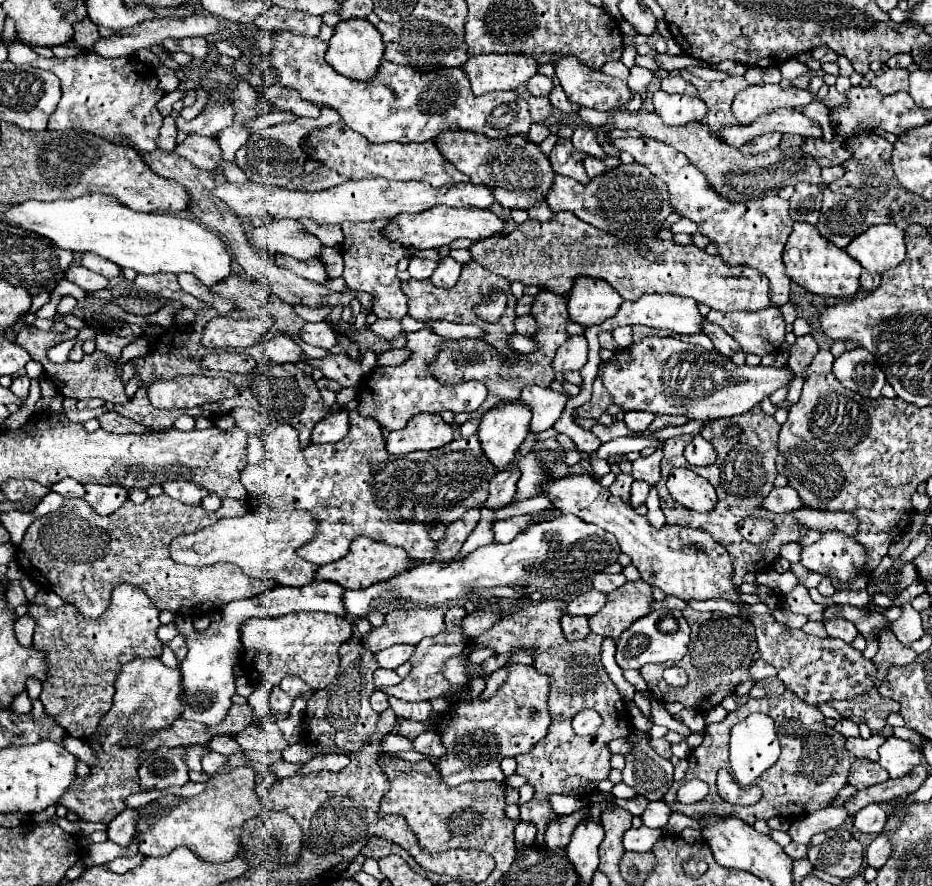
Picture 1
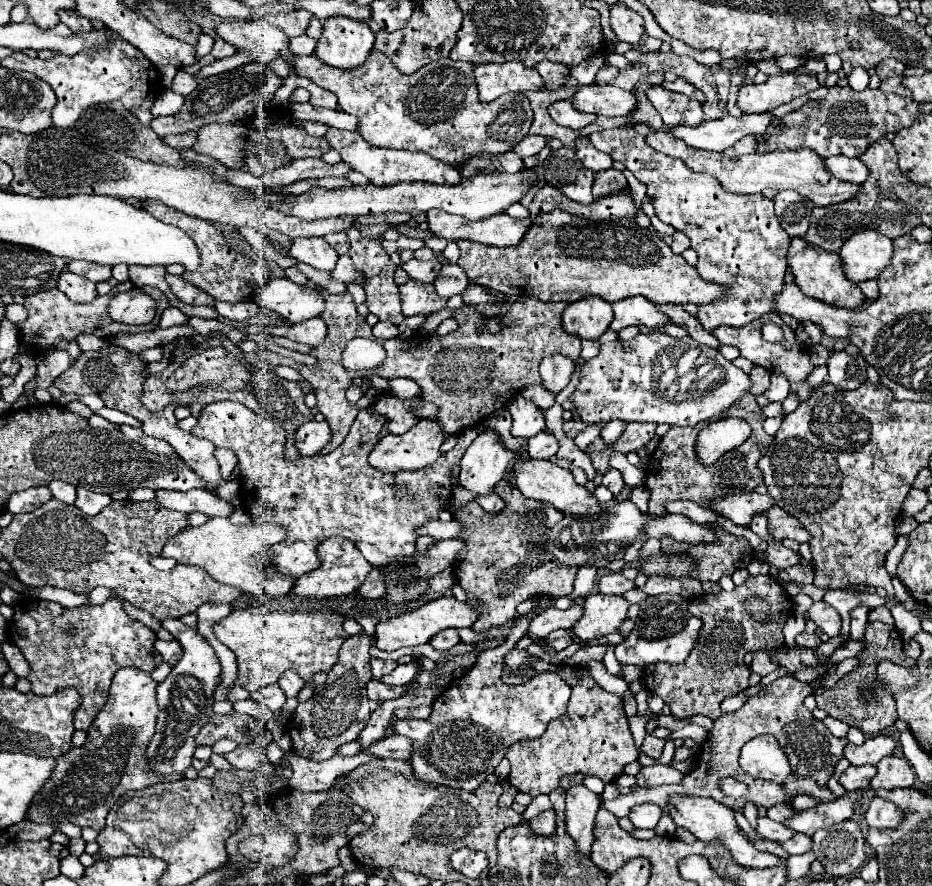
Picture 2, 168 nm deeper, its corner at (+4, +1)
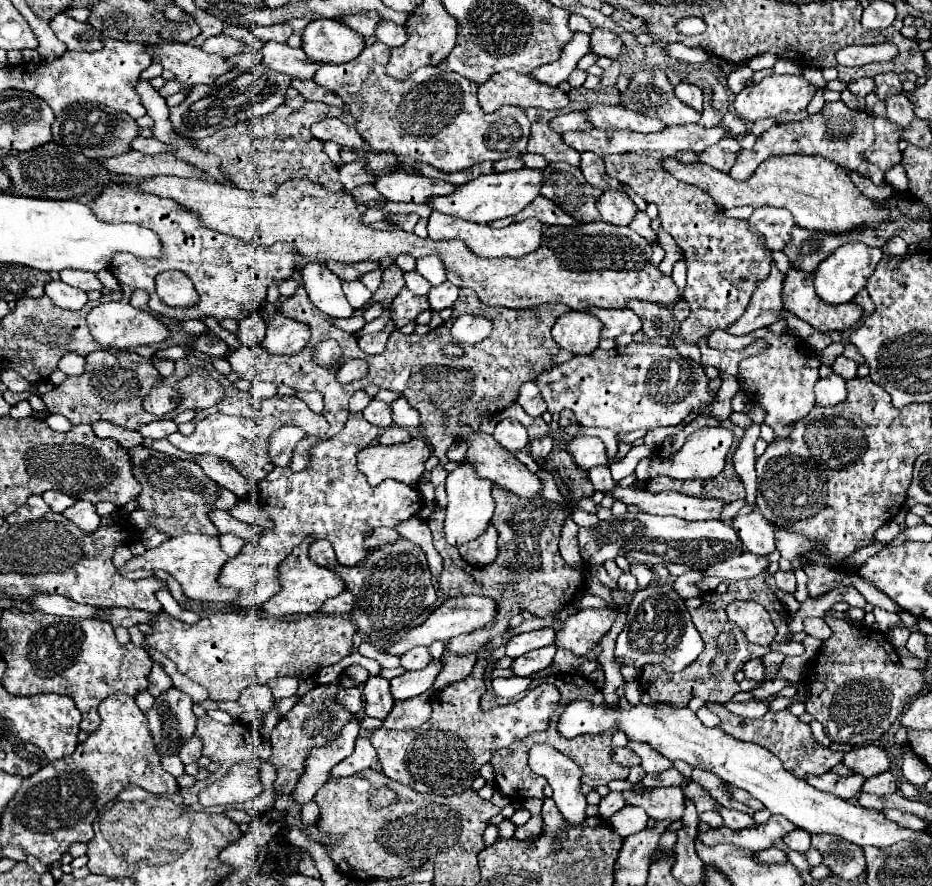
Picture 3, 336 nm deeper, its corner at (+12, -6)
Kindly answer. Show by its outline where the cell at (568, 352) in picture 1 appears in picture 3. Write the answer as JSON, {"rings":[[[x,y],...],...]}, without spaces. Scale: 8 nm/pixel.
{"rings":[[[527,381],[527,385],[519,389],[519,397],[515,403],[519,403],[523,411],[531,417],[539,417],[547,411],[547,405],[543,405],[543,399],[539,397],[539,387],[535,385],[535,381]]]}

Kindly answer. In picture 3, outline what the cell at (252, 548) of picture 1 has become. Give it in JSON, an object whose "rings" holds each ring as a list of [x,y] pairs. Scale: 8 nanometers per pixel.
{"rings":[[[183,535],[183,537],[171,537],[167,541],[163,541],[159,547],[155,549],[147,549],[143,555],[135,555],[125,563],[127,571],[135,571],[135,569],[151,569],[151,571],[167,571],[183,589],[185,597],[195,599],[195,601],[221,601],[227,603],[231,601],[231,597],[235,597],[235,593],[231,593],[231,589],[219,589],[217,583],[217,575],[221,571],[221,567],[225,565],[229,557],[221,551],[219,547],[219,537],[209,537],[209,535]]]}

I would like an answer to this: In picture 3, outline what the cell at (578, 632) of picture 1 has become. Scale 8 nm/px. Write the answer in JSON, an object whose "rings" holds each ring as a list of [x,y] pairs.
{"rings":[[[551,645],[551,647],[543,647],[543,649],[535,649],[531,653],[525,653],[523,657],[515,659],[511,663],[511,671],[513,671],[513,677],[527,677],[527,675],[533,675],[545,667],[551,665],[553,657],[555,657],[555,651],[557,647]]]}

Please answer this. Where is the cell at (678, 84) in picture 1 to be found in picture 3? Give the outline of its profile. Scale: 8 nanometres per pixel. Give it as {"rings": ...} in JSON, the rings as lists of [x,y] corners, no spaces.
{"rings":[[[683,81],[683,83],[679,83],[679,85],[675,87],[675,95],[677,95],[681,101],[685,101],[687,105],[695,107],[699,113],[703,111],[703,91],[701,91],[697,85]]]}

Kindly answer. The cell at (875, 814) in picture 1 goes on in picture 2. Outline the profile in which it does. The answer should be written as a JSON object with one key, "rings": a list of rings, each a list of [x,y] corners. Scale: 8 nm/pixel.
{"rings":[[[875,796],[865,812],[865,822],[871,828],[895,828],[901,822],[903,814],[891,802]]]}

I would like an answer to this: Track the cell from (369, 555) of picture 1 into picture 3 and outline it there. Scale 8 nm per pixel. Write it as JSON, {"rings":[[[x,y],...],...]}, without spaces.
{"rings":[[[302,542],[287,555],[285,561],[279,563],[279,585],[281,585],[281,591],[277,595],[273,595],[269,601],[263,603],[261,609],[267,615],[283,617],[283,615],[293,615],[293,613],[315,613],[315,611],[319,611],[319,607],[323,605],[325,599],[337,597],[345,589],[343,581],[339,581],[339,577],[335,577],[335,573],[315,565],[307,557],[308,548],[308,543]]]}

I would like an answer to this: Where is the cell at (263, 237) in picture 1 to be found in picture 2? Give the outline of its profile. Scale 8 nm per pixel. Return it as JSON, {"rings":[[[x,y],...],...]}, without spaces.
{"rings":[[[295,238],[293,240],[293,258],[313,268],[331,272],[335,268],[337,256],[339,254],[323,238]]]}

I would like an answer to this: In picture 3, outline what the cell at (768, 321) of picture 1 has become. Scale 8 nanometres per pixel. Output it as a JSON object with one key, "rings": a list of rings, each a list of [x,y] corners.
{"rings":[[[767,327],[757,329],[749,335],[735,337],[725,333],[723,329],[717,329],[709,335],[709,347],[711,349],[745,349],[755,341],[765,341],[767,349],[763,353],[757,353],[753,357],[745,357],[739,363],[739,389],[749,397],[751,403],[757,403],[765,409],[765,423],[775,431],[775,439],[783,439],[791,433],[793,425],[803,419],[815,405],[813,385],[819,381],[819,355],[807,347],[807,353],[799,347],[797,339],[791,335],[775,335]]]}

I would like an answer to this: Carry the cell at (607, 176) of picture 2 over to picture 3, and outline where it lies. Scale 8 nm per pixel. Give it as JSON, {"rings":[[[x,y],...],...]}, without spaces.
{"rings":[[[611,191],[603,193],[603,197],[599,199],[597,209],[599,209],[601,219],[605,223],[623,225],[623,227],[627,227],[633,221],[635,213],[637,213],[637,207],[629,199],[629,195],[625,195],[625,193],[611,193]]]}

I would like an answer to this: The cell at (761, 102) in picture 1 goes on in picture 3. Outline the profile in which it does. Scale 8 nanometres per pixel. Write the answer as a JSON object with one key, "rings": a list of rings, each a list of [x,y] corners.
{"rings":[[[771,75],[771,77],[765,77],[757,85],[745,87],[735,99],[735,111],[747,123],[755,123],[765,117],[777,117],[779,113],[785,113],[785,111],[797,113],[797,111],[807,109],[815,91],[817,87],[809,83],[803,75]]]}

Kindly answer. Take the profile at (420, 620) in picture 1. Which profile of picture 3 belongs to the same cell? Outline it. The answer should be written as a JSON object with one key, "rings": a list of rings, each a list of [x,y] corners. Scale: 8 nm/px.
{"rings":[[[479,595],[451,597],[451,599],[447,599],[441,607],[437,607],[421,627],[409,631],[407,637],[403,637],[397,645],[393,645],[393,647],[389,649],[389,653],[391,653],[391,655],[403,655],[403,653],[407,653],[409,649],[419,647],[419,645],[431,645],[433,641],[449,641],[449,639],[453,639],[453,637],[457,637],[457,635],[473,633],[475,629],[481,629],[481,627],[485,627],[487,623],[491,623],[491,621],[495,619],[495,615],[497,615],[497,603],[495,603],[495,599],[479,597]]]}

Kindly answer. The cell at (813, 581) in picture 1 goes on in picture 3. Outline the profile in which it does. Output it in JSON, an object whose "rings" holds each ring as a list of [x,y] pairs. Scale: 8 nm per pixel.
{"rings":[[[779,570],[775,575],[774,579],[777,587],[786,592],[786,593],[794,593],[796,589],[796,578],[794,572],[788,571],[784,572]]]}

